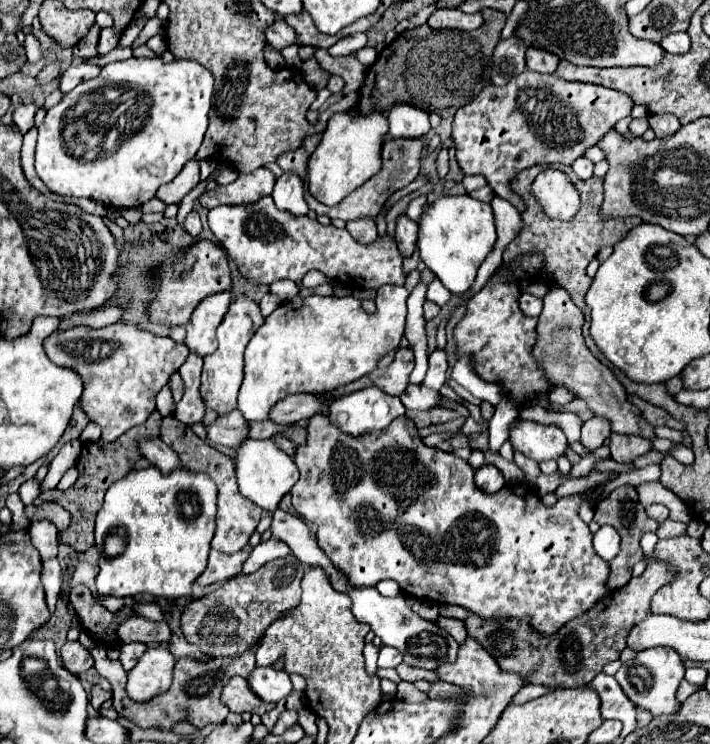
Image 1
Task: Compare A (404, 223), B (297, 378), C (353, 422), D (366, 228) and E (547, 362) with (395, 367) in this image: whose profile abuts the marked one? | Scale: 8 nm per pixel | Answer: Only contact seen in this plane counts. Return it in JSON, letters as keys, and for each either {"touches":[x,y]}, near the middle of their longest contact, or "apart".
{"A":"apart","B":{"touches":[350,382]},"C":{"touches":[367,387]},"D":"apart","E":"apart"}

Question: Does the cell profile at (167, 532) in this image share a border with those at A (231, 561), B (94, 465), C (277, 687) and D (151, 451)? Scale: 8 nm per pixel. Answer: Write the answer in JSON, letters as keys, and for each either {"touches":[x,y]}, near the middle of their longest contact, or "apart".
{"A":{"touches":[205,567]},"B":{"touches":[103,501]},"C":"apart","D":{"touches":[165,473]}}

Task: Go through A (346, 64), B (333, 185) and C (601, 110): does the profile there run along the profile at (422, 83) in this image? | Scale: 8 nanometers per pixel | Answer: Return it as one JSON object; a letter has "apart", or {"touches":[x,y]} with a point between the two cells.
{"A":{"touches":[363,79]},"B":{"touches":[371,111]},"C":{"touches":[471,99]}}

